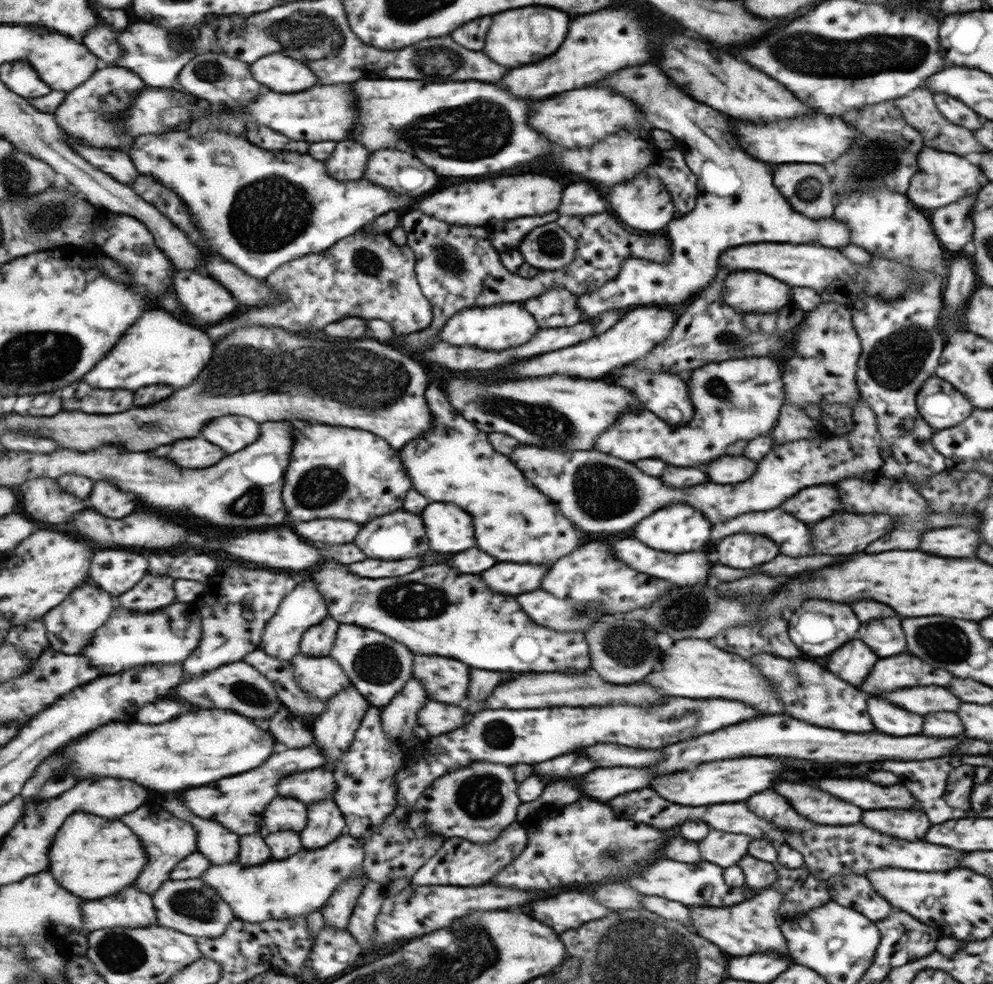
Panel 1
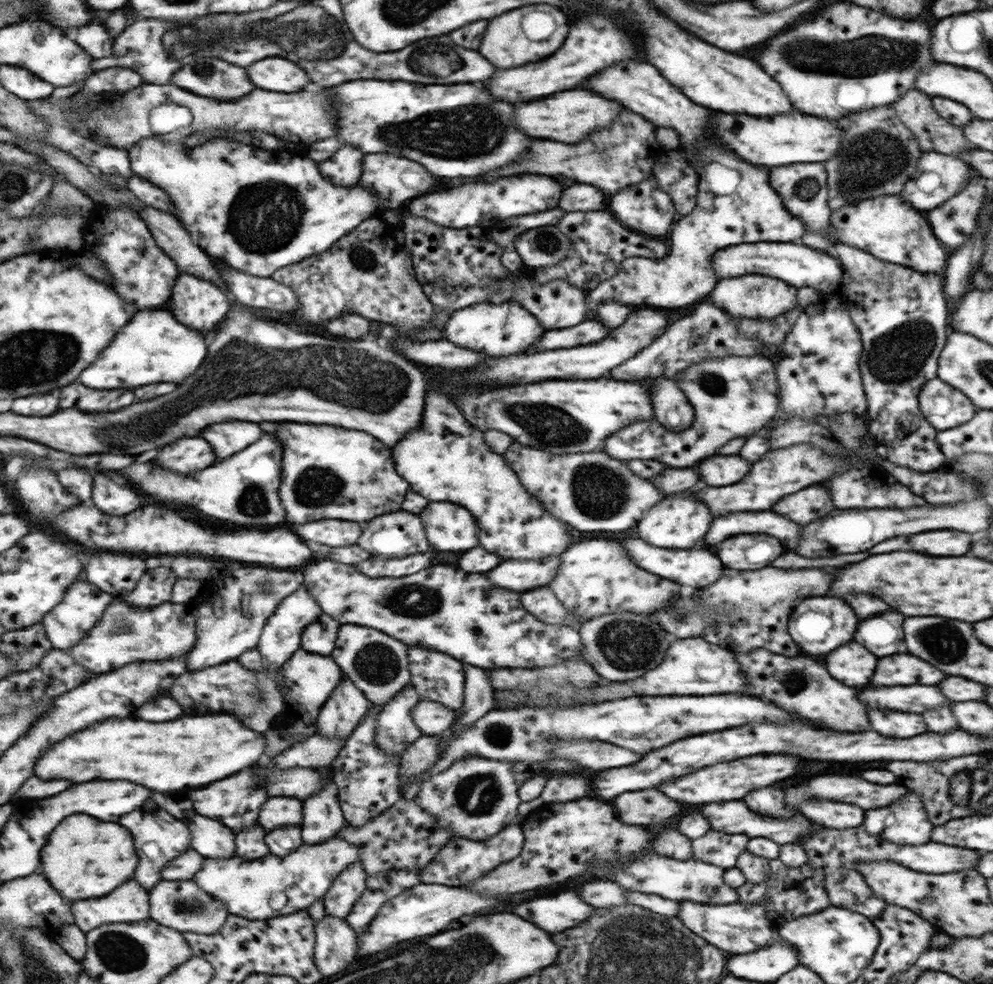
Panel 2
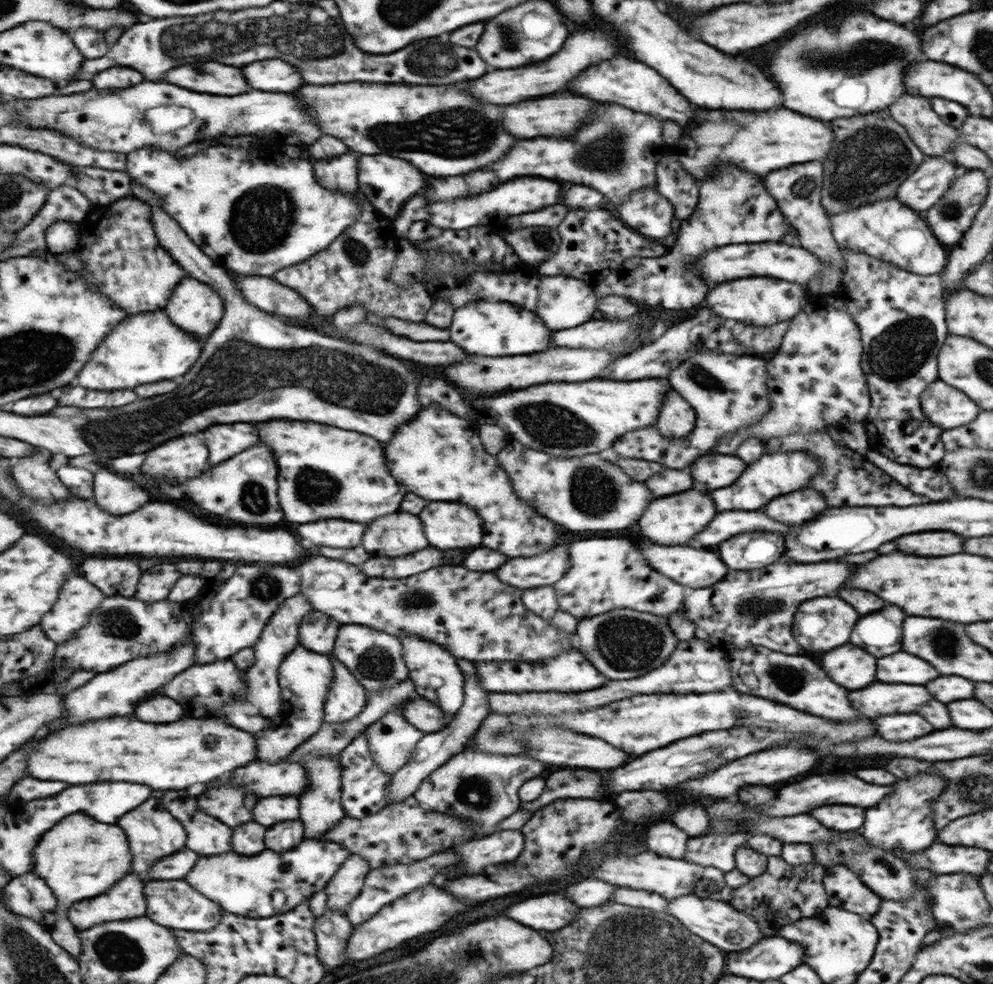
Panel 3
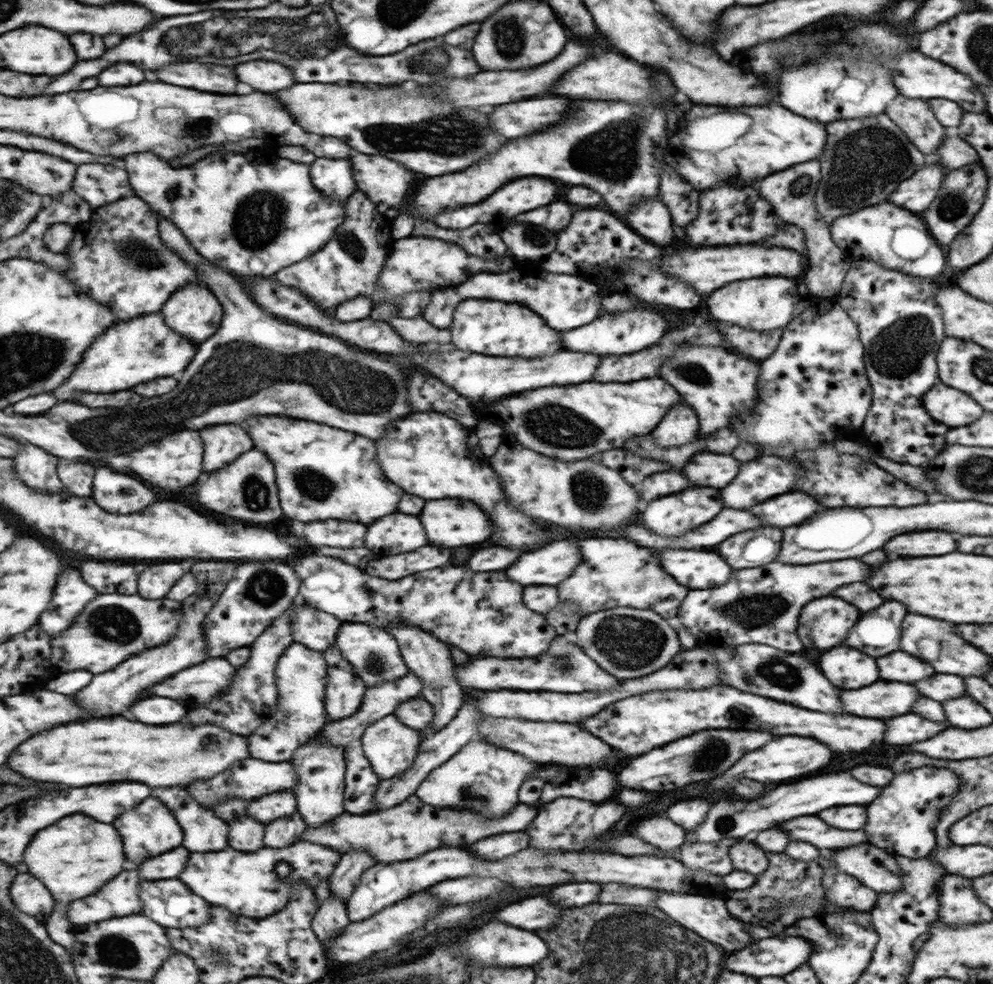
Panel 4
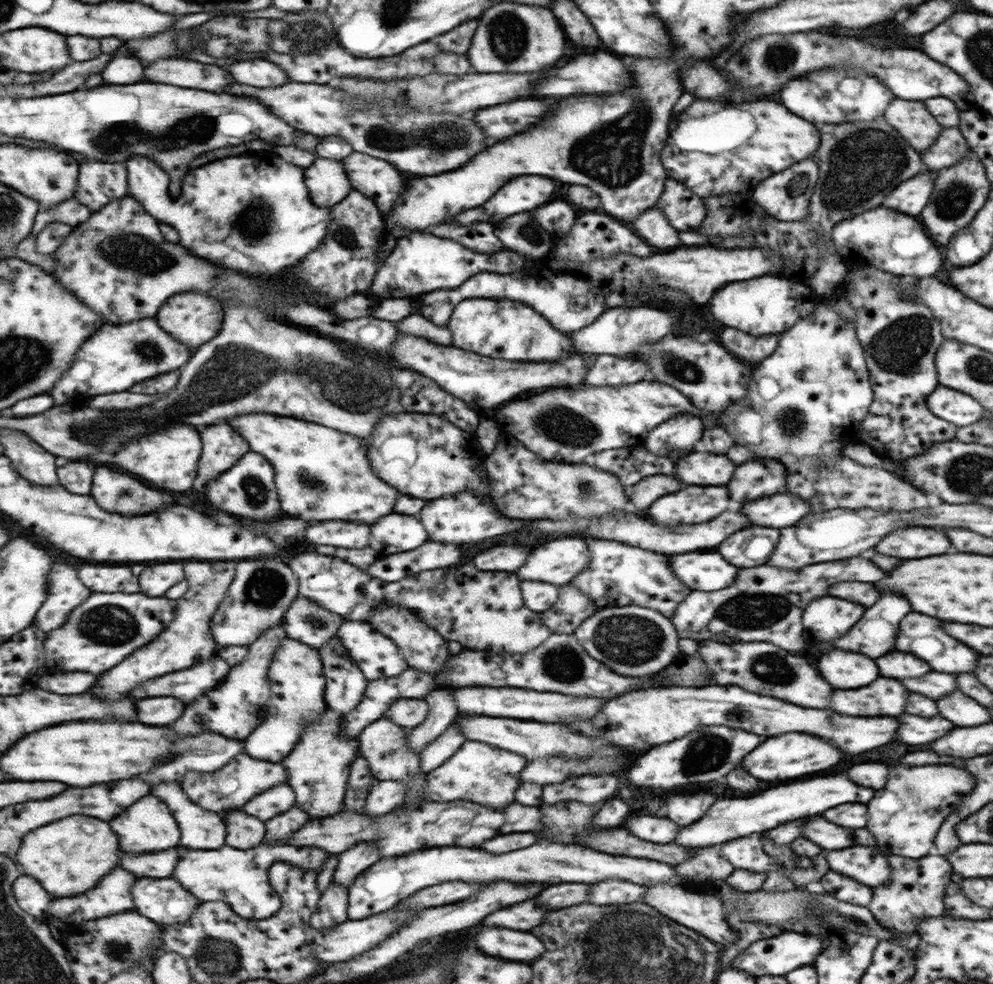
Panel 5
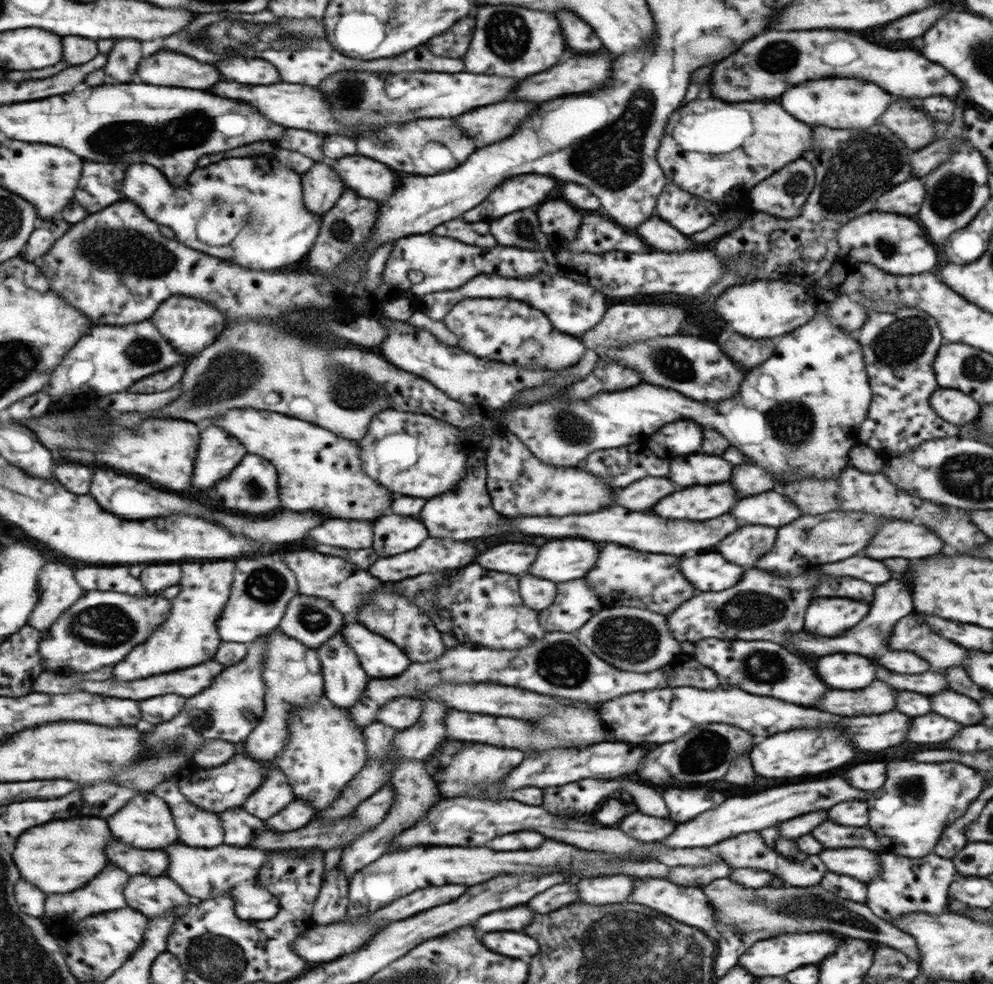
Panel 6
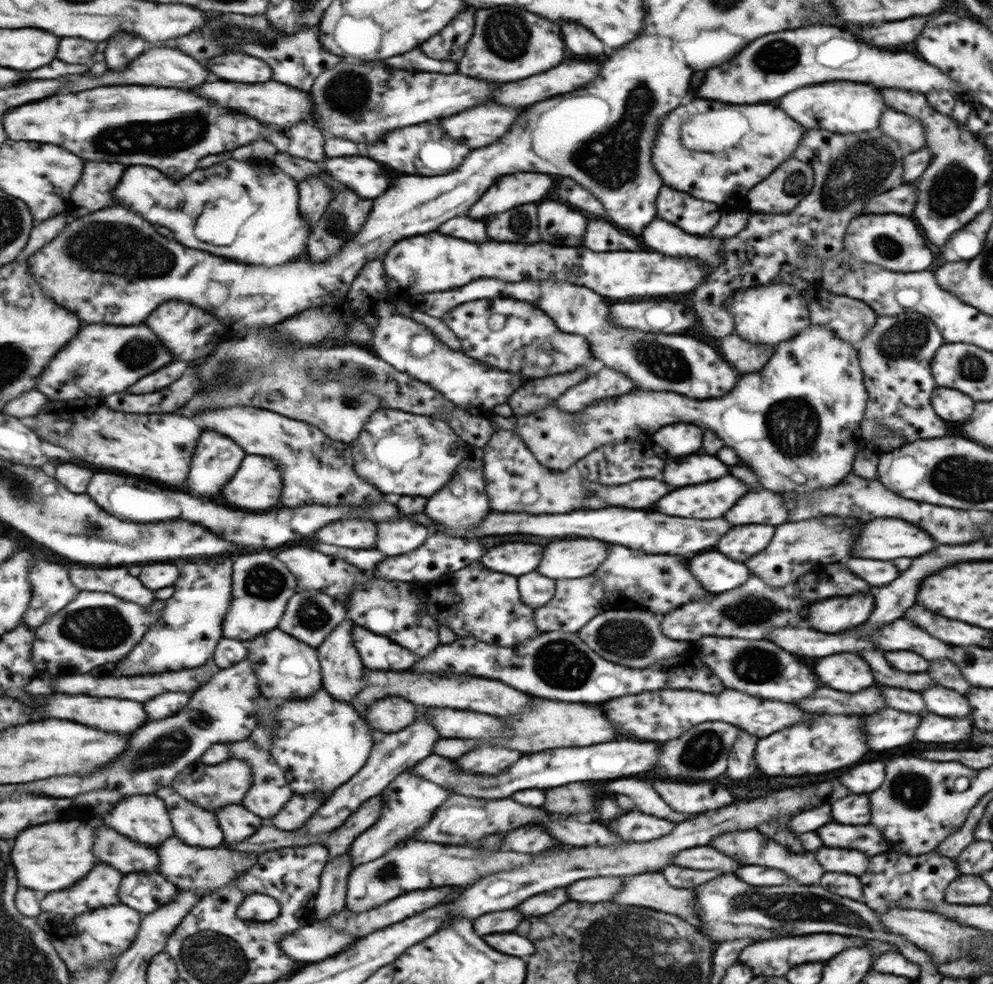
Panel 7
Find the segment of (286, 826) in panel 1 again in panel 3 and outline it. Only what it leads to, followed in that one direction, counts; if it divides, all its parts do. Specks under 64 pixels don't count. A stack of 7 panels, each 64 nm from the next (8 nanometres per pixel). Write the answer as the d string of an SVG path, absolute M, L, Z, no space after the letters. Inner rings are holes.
M279 795L262 797L259 800L259 808L255 808L255 820L263 826L275 826L279 822L287 820L298 820L301 817L299 812L299 798L293 795Z

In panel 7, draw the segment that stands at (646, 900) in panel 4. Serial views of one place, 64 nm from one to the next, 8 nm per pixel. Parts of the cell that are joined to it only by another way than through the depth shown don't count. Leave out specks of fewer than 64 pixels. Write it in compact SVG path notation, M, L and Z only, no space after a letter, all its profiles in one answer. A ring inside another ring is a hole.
M622 876L581 879L567 885L567 897L579 902L609 902L623 886Z

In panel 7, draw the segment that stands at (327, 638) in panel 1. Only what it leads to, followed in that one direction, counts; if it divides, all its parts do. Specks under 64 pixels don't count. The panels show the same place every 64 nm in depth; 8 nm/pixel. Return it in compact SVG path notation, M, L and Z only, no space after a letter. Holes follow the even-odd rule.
M300 590L290 598L278 628L318 648L347 619L347 609L337 598ZM327 618L327 620L325 620Z

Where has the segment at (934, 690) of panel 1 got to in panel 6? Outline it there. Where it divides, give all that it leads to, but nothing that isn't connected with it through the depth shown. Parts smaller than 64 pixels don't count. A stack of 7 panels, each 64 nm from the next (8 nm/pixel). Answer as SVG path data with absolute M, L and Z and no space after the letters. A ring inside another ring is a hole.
M871 682L867 690L841 692L831 690L827 698L823 698L823 706L815 706L817 710L827 710L839 716L865 716L865 714L883 714L895 710L895 688L885 682Z

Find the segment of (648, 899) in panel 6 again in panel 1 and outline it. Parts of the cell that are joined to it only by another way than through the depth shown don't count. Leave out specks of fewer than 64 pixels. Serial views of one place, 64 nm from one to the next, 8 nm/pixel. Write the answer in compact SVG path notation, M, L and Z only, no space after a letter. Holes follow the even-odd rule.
M765 887L759 889L753 897L735 904L735 906L723 906L719 908L705 906L687 906L693 931L708 941L715 943L724 953L731 956L747 956L757 954L757 952L775 952L781 956L787 954L787 943L783 939L783 934L779 932L780 922L775 916L775 910L781 904L781 891Z

